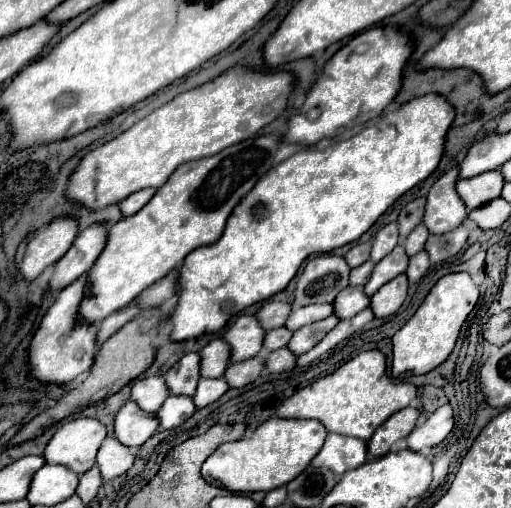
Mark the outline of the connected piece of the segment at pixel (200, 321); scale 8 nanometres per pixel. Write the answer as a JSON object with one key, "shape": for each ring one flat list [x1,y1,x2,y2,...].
{"shape":[[430,93,404,103,398,111,386,113,378,125,368,127,346,141,338,141,322,151,298,151,272,167,234,207,222,237,214,245,200,247,186,255,178,271,178,303,170,315,170,341,178,343,206,333,218,333,230,317,238,315,242,309,286,289,306,257,314,253,330,253,346,243,354,243,400,195,424,181,438,167,444,149,444,135,452,119,452,105,442,95]]}

